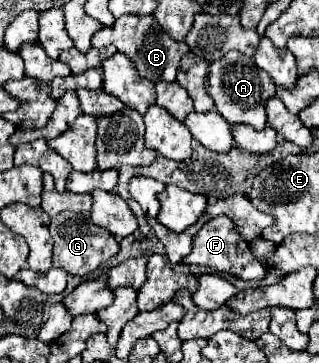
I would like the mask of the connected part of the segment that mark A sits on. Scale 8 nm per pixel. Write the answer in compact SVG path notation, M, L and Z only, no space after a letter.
M227 52L223 58L215 60L211 64L209 76L207 76L207 90L215 100L215 110L231 124L249 124L257 130L263 130L267 124L265 116L265 102L275 96L275 84L261 70L253 58L241 54L241 52Z

